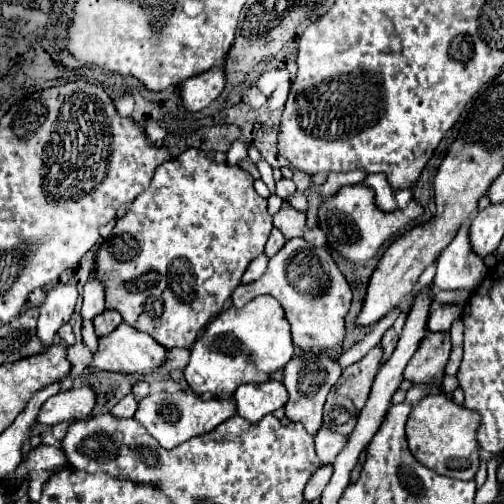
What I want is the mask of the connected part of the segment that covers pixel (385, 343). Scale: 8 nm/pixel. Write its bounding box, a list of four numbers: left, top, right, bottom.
[382,327,398,363]

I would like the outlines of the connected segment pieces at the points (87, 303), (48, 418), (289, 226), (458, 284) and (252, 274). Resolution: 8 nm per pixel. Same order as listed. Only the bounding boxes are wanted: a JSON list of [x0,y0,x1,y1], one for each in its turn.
[[82,275,104,319],[38,385,96,425],[274,205,306,239],[434,227,488,293],[242,255,268,283]]

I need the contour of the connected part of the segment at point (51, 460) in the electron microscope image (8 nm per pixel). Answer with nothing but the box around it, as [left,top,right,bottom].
[6,445,70,501]

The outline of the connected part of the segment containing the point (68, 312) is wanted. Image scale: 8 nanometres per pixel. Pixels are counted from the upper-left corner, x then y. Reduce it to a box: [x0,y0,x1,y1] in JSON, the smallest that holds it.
[38,285,78,347]

